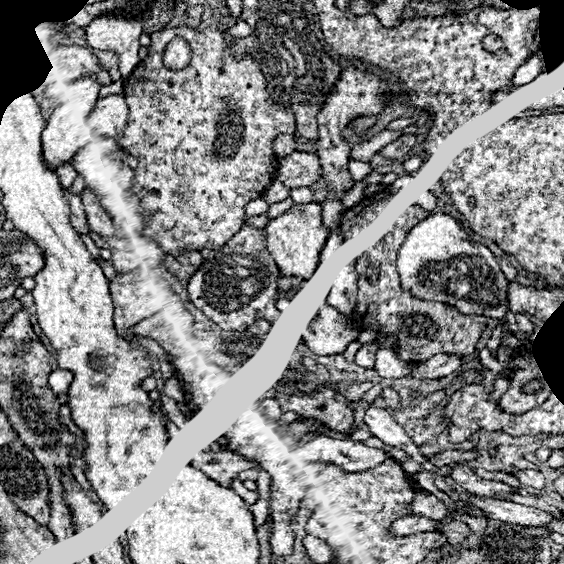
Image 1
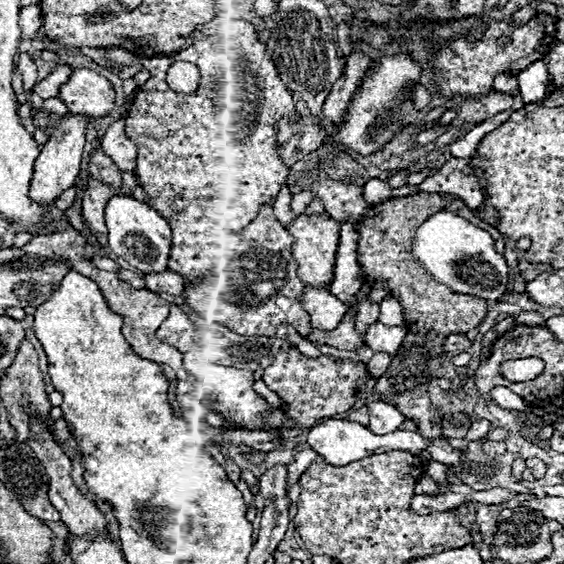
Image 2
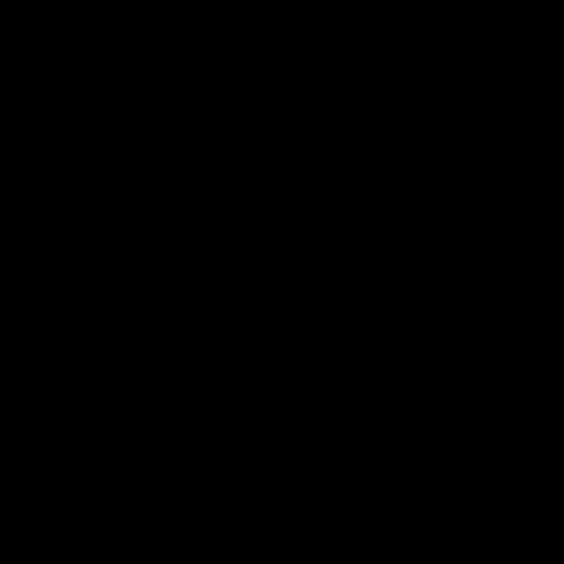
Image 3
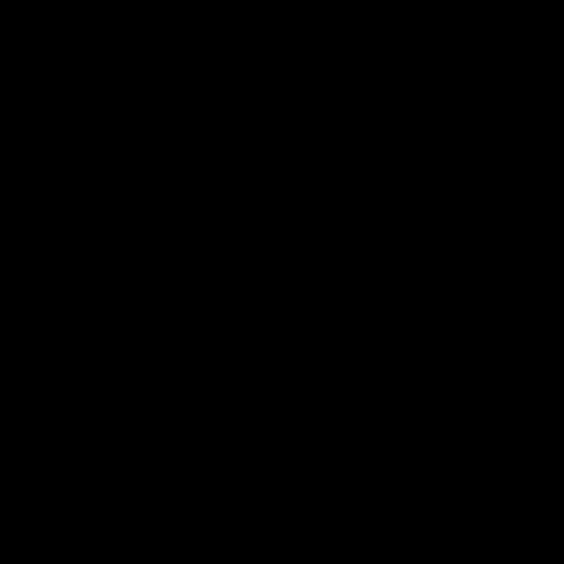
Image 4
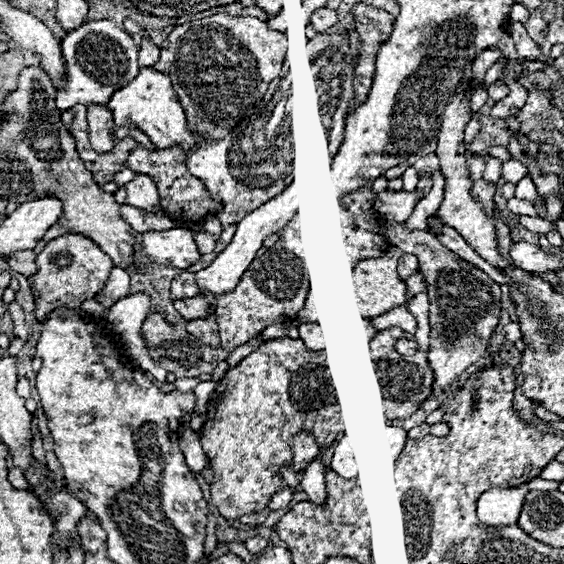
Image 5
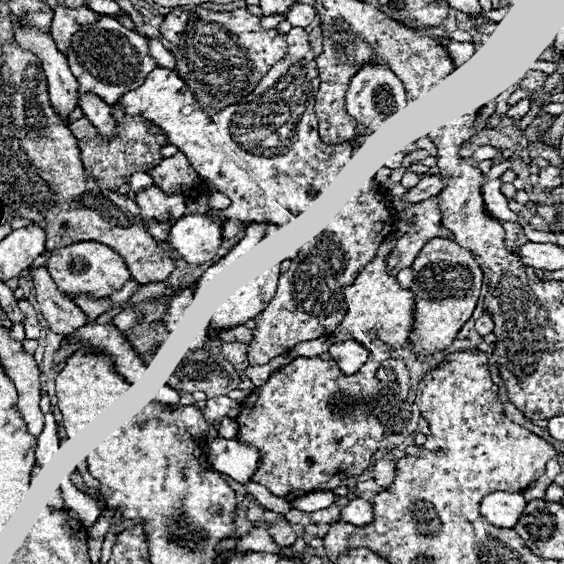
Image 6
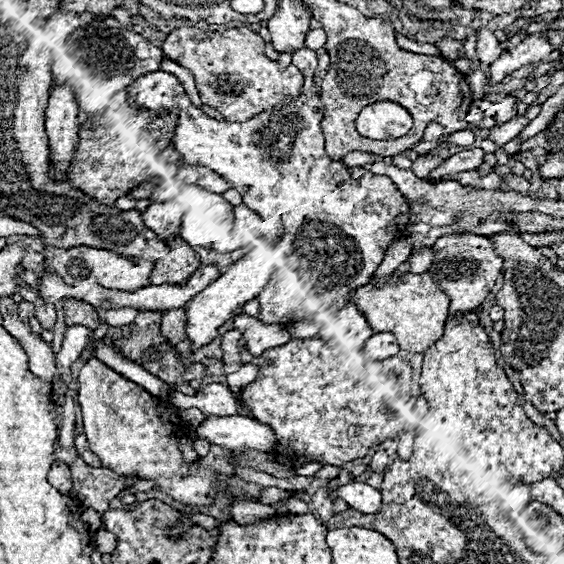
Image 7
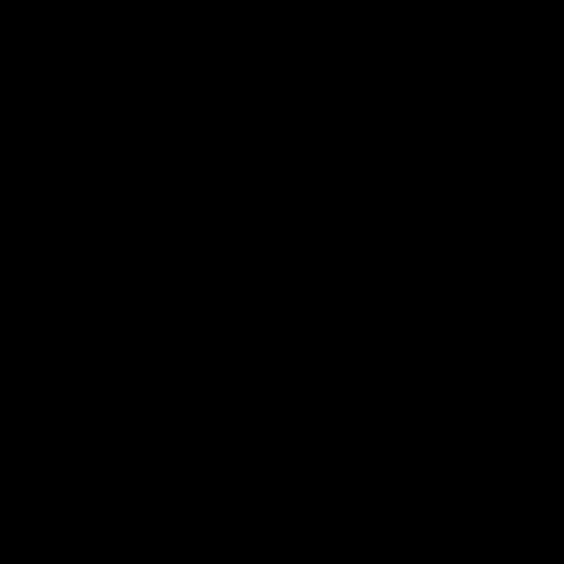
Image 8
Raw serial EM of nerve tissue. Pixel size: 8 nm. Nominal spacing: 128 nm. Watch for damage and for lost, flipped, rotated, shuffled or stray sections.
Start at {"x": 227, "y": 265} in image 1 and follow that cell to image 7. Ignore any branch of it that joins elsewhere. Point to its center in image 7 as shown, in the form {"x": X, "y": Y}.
{"x": 338, "y": 218}

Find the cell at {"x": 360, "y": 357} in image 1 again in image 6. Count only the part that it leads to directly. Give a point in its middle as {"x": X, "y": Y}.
{"x": 426, "y": 219}

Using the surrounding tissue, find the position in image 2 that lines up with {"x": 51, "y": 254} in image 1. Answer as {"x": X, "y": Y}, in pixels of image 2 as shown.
{"x": 52, "y": 275}

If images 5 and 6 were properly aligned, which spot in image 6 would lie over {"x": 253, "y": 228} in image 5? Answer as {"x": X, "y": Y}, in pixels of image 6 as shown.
{"x": 267, "y": 217}

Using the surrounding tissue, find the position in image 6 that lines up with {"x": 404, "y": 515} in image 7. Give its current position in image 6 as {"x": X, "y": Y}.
{"x": 406, "y": 532}

